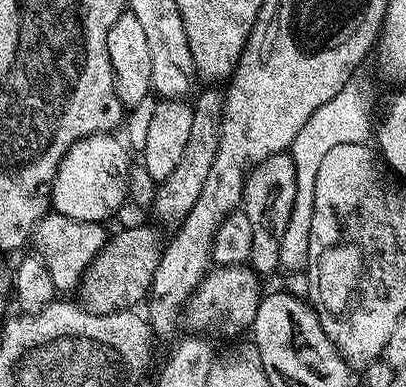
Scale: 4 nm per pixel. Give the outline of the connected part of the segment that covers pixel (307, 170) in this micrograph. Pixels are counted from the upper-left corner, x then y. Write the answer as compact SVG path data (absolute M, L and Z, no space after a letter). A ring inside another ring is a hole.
M347 84L338 95L332 100L328 100L328 104L324 104L320 108L316 108L316 112L312 112L312 116L308 120L308 124L304 124L304 128L300 128L300 132L296 136L296 140L290 145L288 157L294 162L296 172L296 200L292 208L292 216L288 220L288 228L284 228L284 236L280 240L280 260L279 267L284 271L298 270L305 271L306 261L310 255L310 237L312 236L312 208L314 207L314 197L316 196L316 172L320 172L320 160L324 160L325 154L332 148L337 148L340 144L360 144L365 143L370 134L372 134L372 122L370 126L370 112L374 108L374 102L370 99L370 94L362 86L354 86L355 84Z

